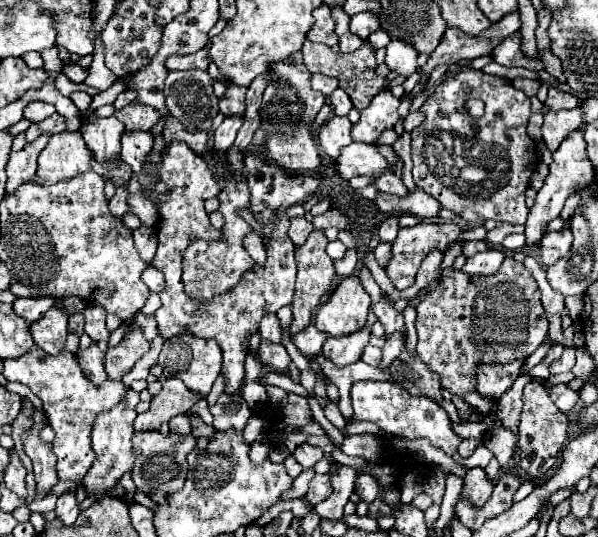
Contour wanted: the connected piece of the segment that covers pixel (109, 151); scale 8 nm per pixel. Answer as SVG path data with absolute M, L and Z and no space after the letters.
M90 112L84 116L80 132L82 132L88 148L94 152L96 160L106 162L120 154L120 138L124 132L124 124L118 118L114 118L114 116L100 118Z

